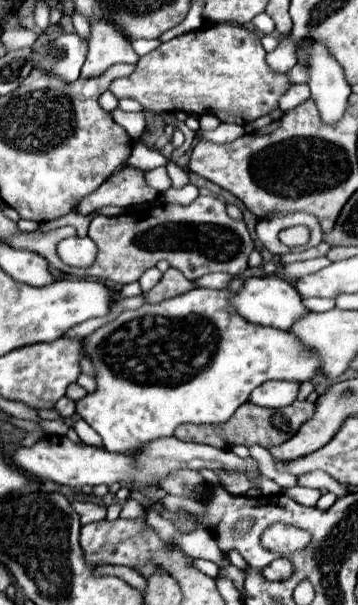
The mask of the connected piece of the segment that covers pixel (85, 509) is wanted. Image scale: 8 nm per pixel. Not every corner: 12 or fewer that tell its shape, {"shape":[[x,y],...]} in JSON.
{"shape":[[72,502],[82,524],[106,518],[106,506]]}

